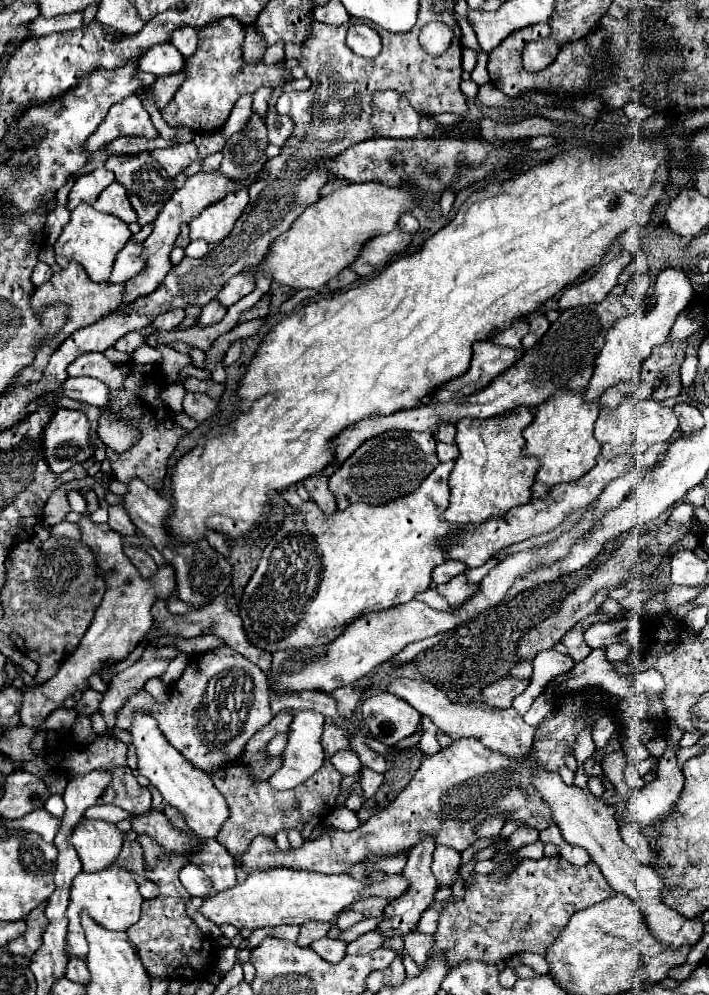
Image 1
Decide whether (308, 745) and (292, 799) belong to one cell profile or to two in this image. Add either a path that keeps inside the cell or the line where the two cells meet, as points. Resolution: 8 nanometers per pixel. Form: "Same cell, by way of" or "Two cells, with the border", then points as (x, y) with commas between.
Two cells, with the border (268, 781), (274, 790), (297, 789), (300, 784), (307, 782), (318, 772), (322, 768), (322, 764), (324, 764), (322, 734), (326, 724)

